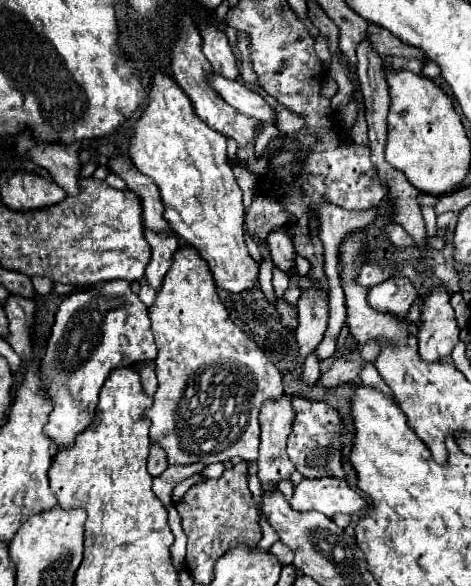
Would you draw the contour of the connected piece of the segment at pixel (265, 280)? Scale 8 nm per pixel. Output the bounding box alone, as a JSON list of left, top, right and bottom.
[258,246,276,304]

